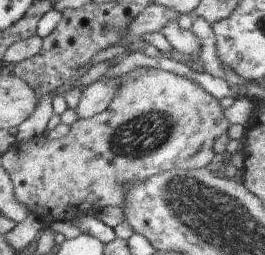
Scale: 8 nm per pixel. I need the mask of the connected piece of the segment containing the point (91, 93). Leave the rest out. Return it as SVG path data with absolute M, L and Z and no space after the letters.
M122 77L113 79L107 83L102 83L98 80L91 86L84 88L80 103L75 108L81 120L92 118L109 109L118 92Z

